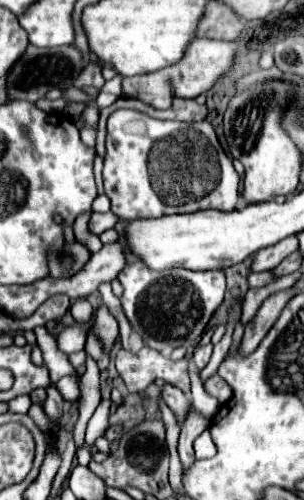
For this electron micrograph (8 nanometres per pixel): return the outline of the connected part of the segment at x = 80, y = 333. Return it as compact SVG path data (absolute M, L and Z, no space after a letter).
M79 323L65 325L65 327L59 331L59 335L57 335L57 347L59 347L65 355L83 351L83 349L85 349L85 341L87 341L87 331L85 331Z

